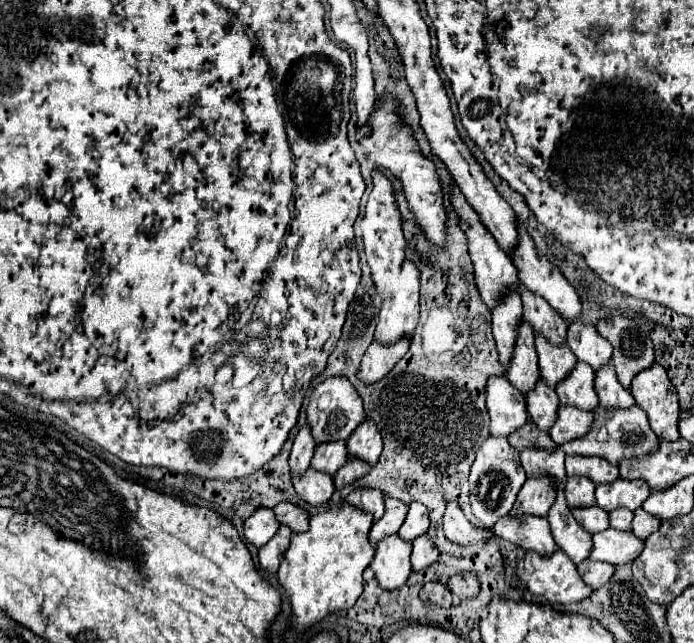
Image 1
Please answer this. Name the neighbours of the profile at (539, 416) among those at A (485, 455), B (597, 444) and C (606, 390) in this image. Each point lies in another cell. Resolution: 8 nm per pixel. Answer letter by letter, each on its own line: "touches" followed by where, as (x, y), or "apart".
A: apart
B: apart
C: apart

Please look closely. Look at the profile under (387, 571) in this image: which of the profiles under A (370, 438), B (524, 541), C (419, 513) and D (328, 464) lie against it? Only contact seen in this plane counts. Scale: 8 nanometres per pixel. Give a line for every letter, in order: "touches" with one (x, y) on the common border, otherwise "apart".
A: apart
B: apart
C: touches (403, 538)
D: apart

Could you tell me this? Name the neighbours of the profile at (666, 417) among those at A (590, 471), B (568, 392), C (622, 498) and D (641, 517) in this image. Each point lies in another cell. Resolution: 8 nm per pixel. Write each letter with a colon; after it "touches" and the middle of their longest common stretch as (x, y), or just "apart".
A: apart
B: apart
C: apart
D: apart

